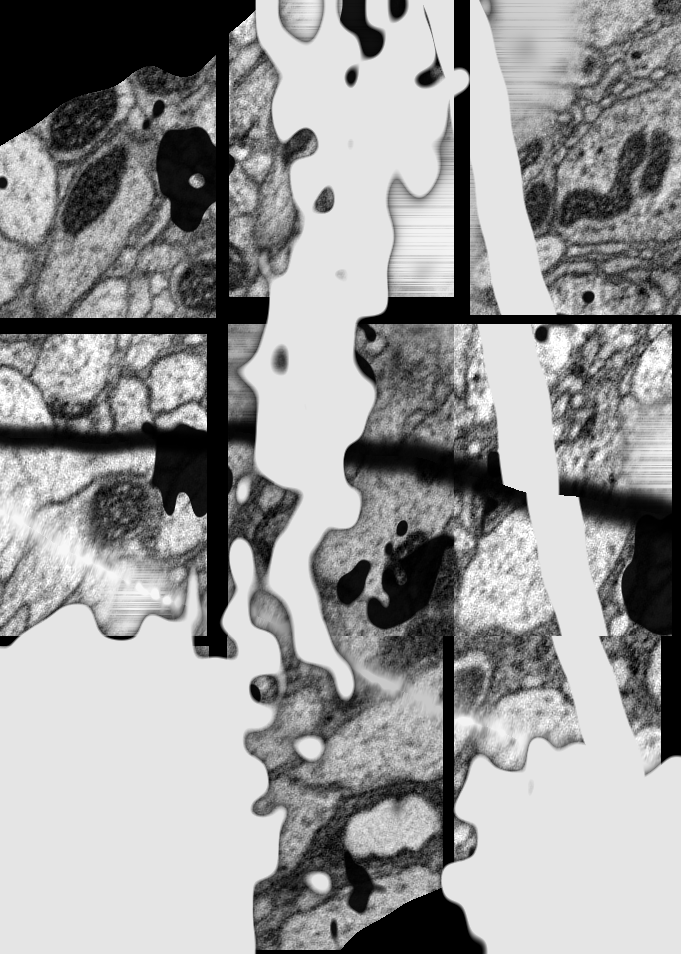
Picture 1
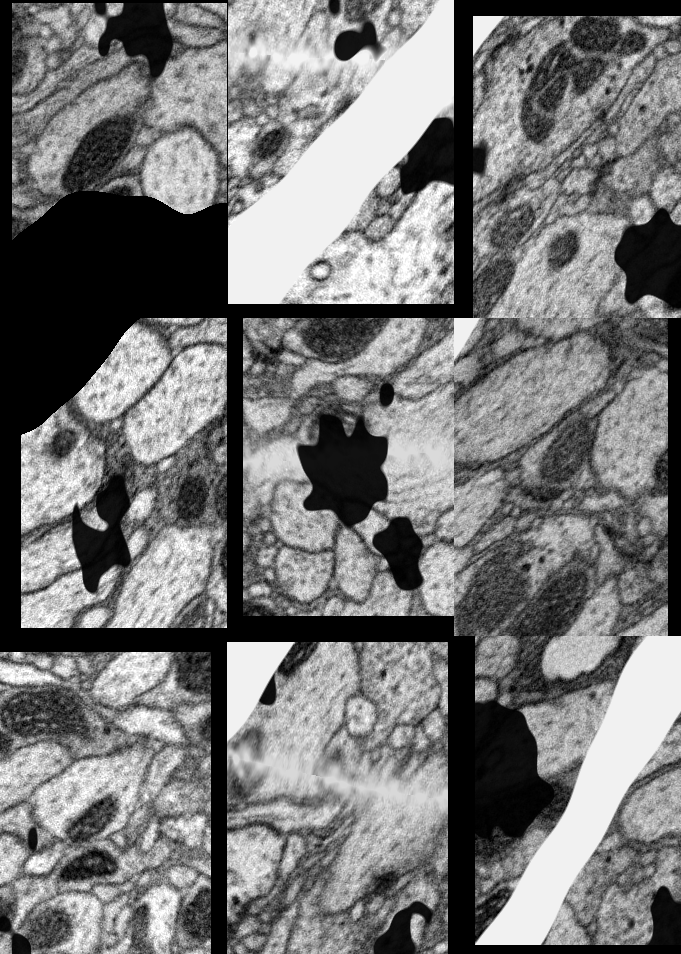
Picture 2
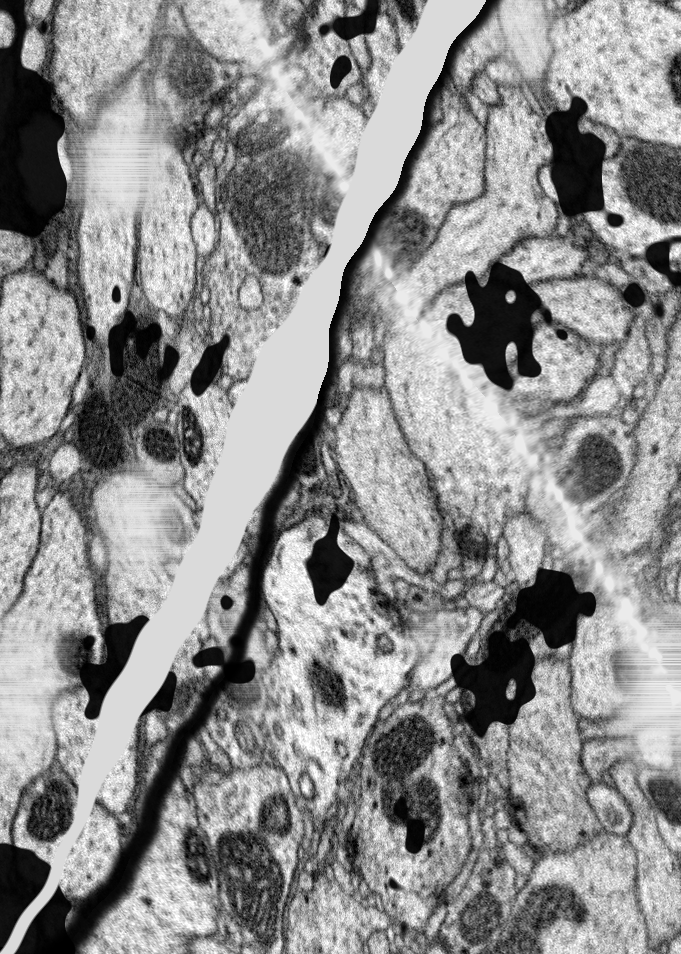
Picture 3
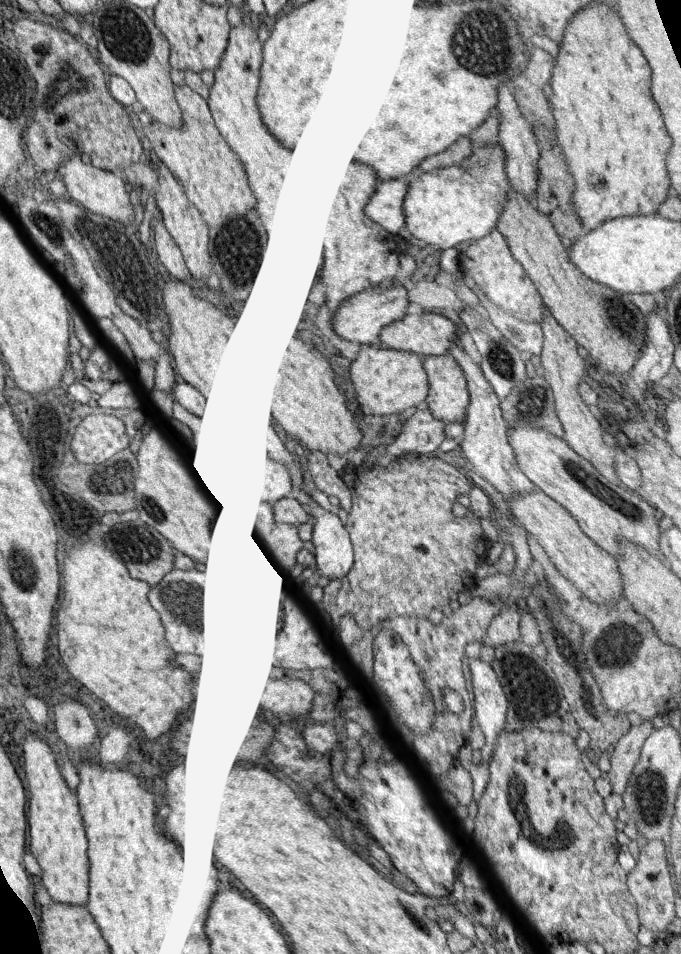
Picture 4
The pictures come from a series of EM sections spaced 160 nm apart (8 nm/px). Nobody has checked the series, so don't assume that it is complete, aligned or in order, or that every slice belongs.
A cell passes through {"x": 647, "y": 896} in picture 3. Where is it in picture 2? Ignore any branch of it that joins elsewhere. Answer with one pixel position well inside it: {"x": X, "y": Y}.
{"x": 0, "y": 863}

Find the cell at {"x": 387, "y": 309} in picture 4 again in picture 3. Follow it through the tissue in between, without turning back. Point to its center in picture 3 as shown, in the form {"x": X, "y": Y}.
{"x": 540, "y": 259}

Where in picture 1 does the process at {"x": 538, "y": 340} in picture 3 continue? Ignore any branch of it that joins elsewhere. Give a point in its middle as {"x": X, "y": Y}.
{"x": 174, "y": 380}

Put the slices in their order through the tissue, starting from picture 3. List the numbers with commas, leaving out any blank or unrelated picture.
3, 2, 1, 4

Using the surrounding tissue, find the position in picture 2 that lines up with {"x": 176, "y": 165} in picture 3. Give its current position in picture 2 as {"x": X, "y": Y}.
{"x": 474, "y": 509}

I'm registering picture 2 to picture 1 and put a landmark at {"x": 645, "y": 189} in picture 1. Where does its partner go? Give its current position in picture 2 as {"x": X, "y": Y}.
{"x": 545, "y": 72}

